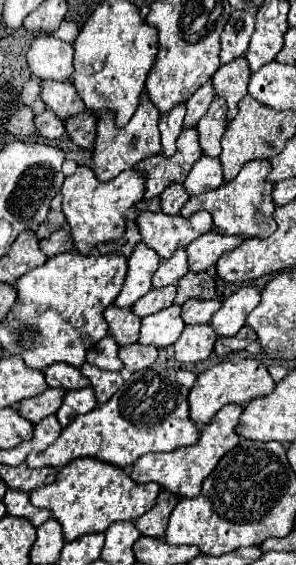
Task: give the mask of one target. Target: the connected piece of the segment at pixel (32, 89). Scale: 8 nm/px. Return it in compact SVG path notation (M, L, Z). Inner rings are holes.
M28 79L28 81L24 83L24 89L22 89L22 93L20 93L20 99L22 99L24 105L28 105L28 107L34 111L34 115L46 111L46 107L42 105L42 99L40 99L40 81Z

